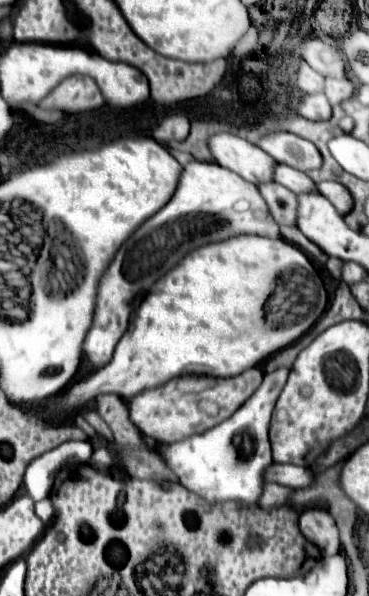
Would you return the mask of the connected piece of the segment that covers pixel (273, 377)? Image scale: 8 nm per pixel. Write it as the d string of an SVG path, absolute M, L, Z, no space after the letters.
M278 368L264 374L262 386L240 406L234 416L222 424L206 430L204 434L190 436L186 440L160 448L160 456L178 476L180 484L202 496L208 502L248 502L256 504L264 486L264 468L272 464L272 450L268 442L268 424L274 404L286 384L289 370Z

